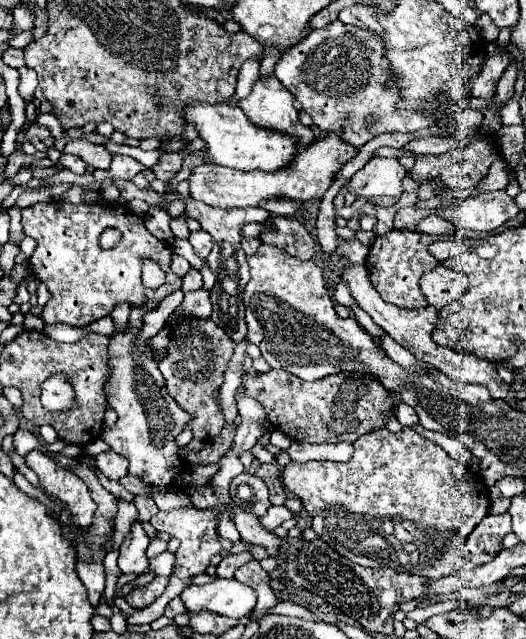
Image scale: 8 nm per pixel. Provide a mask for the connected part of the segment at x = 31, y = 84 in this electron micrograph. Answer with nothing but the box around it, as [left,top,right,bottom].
[20,66,36,102]

